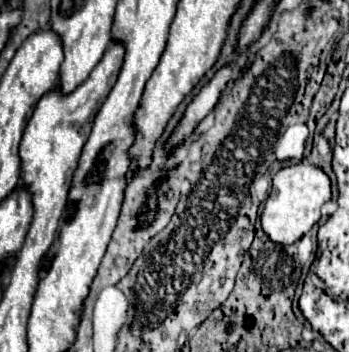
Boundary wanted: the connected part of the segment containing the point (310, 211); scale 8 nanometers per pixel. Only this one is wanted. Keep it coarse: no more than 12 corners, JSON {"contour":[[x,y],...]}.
{"contour":[[309,161],[283,167],[261,213],[273,243],[299,241],[331,199]]}

